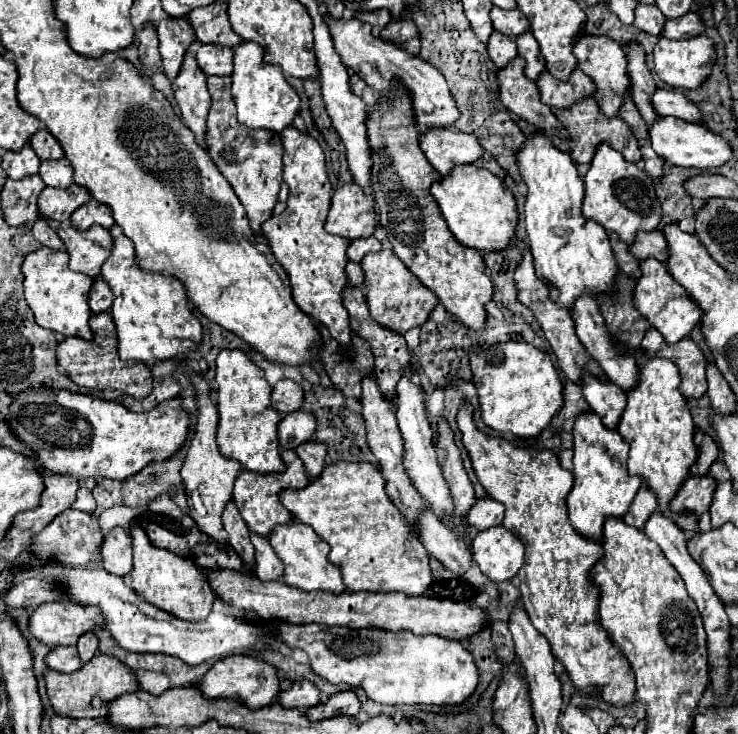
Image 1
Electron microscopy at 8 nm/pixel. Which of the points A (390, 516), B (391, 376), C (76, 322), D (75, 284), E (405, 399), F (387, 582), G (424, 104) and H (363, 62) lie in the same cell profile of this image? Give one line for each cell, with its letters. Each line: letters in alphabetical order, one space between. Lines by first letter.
A F
B
C D
E
G H

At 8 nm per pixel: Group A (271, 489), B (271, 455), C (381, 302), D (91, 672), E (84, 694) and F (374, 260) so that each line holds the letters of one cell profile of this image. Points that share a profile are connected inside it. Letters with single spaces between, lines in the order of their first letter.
A
B
C F
D E

